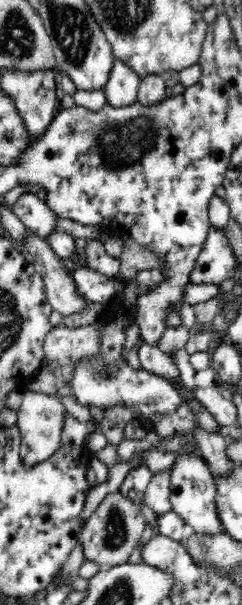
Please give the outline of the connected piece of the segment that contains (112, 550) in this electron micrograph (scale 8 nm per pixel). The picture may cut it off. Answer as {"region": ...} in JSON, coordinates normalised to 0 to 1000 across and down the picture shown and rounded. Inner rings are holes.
{"region":[[[446,815],[335,874],[331,896],[347,921],[405,929],[426,939],[521,931],[550,911],[554,898],[579,893],[603,860],[570,835],[504,817]]]}

